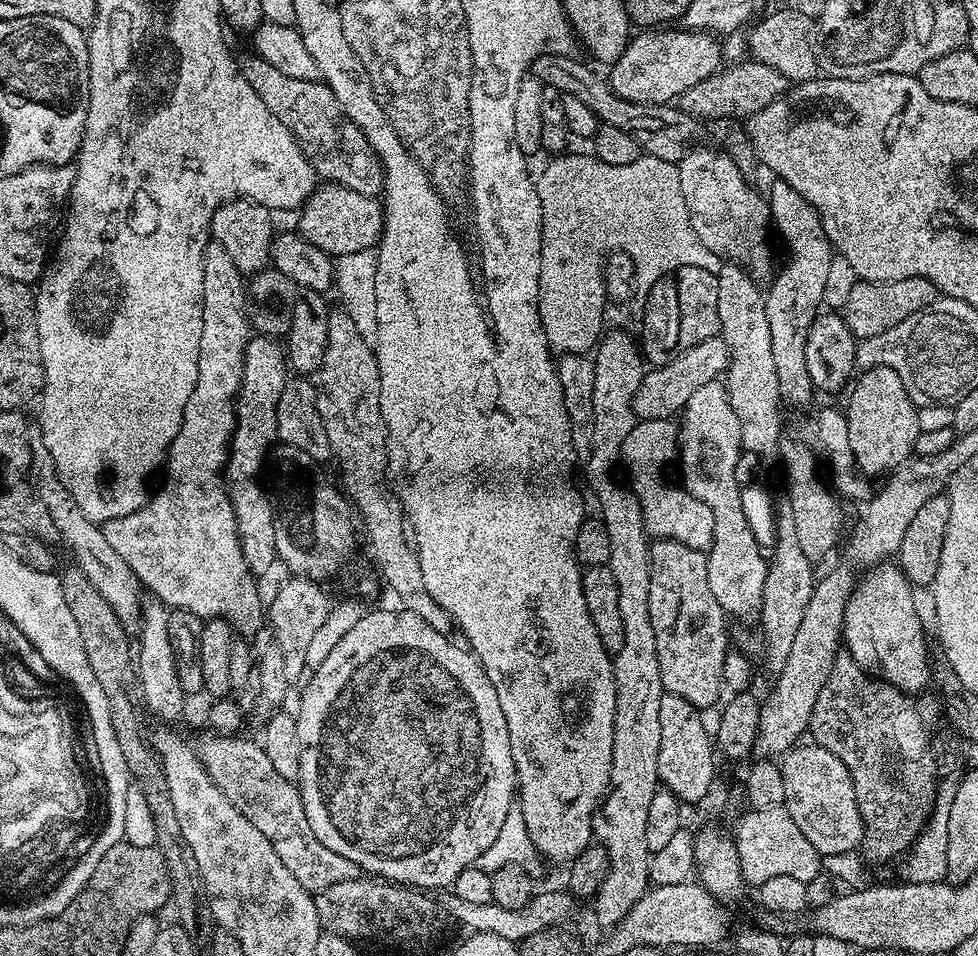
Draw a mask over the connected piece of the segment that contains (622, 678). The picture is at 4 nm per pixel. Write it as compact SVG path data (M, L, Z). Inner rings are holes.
M605 331L601 335L599 344L594 349L594 438L592 439L592 455L587 457L586 464L588 464L588 484L592 487L592 492L596 495L596 500L600 503L600 512L598 512L599 519L603 520L606 530L610 530L610 558L608 559L607 565L610 571L614 574L614 582L618 582L618 611L622 613L622 630L626 630L626 638L622 642L622 650L618 650L614 653L614 659L612 661L612 669L614 670L614 686L616 687L616 709L614 710L614 750L612 751L612 783L609 785L608 795L601 801L600 807L592 817L592 833L593 837L597 840L597 843L604 849L604 852L608 856L608 875L603 879L602 886L596 892L593 897L592 903L594 903L594 914L597 922L604 926L606 930L616 926L616 924L625 917L635 902L638 902L639 898L644 896L647 892L650 881L649 881L649 862L651 860L651 852L646 841L646 827L647 827L647 811L650 810L651 799L654 798L654 794L659 789L659 777L658 777L658 746L662 742L662 726L658 726L658 702L662 698L664 693L664 687L662 686L662 678L660 677L660 667L658 666L658 641L654 639L654 626L650 622L650 566L652 565L650 559L650 537L648 532L644 528L644 515L642 514L642 506L640 500L636 497L636 493L632 491L631 487L619 484L618 481L612 480L612 467L615 464L619 465L622 460L622 453L624 451L624 443L626 438L630 438L630 432L634 430L634 426L638 423L636 415L634 414L634 398L638 394L638 386L644 380L644 373L646 371L645 361L642 359L641 353L638 351L638 344L631 340L624 332L608 332Z

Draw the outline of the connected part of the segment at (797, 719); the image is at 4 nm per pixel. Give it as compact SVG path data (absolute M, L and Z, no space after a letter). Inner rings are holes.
M840 568L829 576L821 575L815 581L812 597L798 627L798 634L794 637L789 657L784 667L779 669L780 678L769 694L768 701L765 699L760 705L758 736L752 747L757 757L783 757L801 743L800 735L808 732L808 723L814 706L820 701L822 686L826 686L832 665L842 652L844 608L857 583L857 573L852 573L848 568Z

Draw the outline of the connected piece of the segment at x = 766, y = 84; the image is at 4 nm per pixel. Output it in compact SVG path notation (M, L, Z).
M748 58L728 67L732 68L725 67L705 81L699 82L698 85L690 86L678 97L678 107L688 116L699 118L701 121L702 119L724 120L732 115L747 118L788 93L789 80L782 74L778 74L778 70L774 70L772 66Z

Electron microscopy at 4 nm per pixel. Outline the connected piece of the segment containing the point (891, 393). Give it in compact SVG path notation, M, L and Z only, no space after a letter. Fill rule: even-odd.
M885 364L863 369L855 377L851 388L846 415L848 442L856 456L856 467L868 476L883 477L901 464L907 464L914 453L915 439L921 431L918 426L918 404L912 401L915 399L910 395L902 378L898 378L896 371Z

